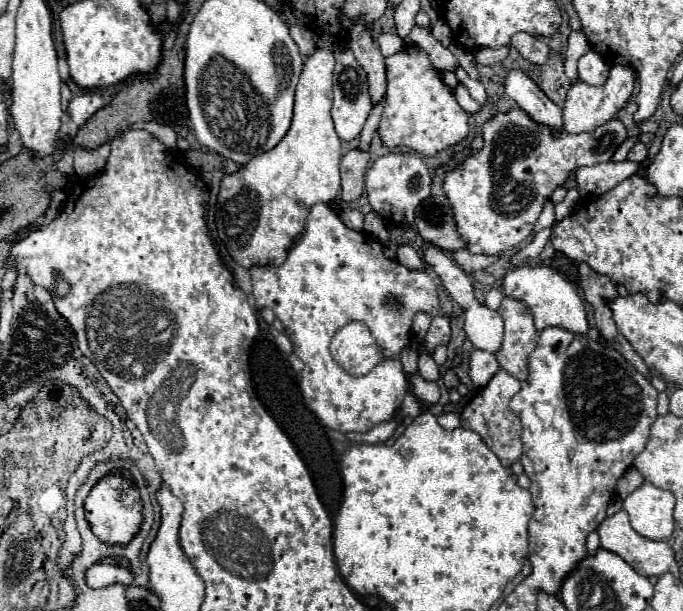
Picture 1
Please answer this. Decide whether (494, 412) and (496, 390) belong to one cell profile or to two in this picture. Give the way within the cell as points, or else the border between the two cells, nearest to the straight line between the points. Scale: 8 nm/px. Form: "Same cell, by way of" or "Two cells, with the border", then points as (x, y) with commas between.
Same cell, by way of (493, 407)

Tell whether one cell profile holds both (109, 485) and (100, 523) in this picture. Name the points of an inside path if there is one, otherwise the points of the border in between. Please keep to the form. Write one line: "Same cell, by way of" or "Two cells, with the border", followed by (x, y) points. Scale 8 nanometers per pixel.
Same cell, by way of (108, 503)

